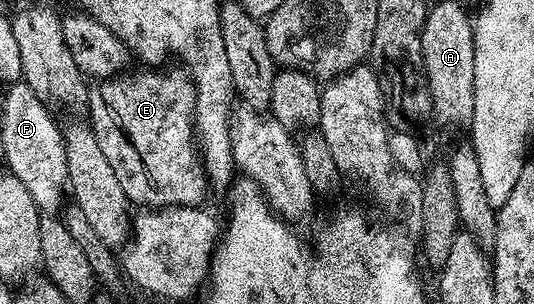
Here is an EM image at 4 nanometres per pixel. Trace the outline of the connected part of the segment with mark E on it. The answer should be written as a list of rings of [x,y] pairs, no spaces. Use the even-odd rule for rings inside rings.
[[[184,67],[168,68],[145,70],[149,72],[141,72],[138,76],[121,74],[116,78],[101,78],[87,92],[87,120],[99,142],[99,150],[103,150],[103,158],[107,158],[111,170],[115,170],[115,178],[119,178],[125,197],[134,205],[141,204],[137,206],[149,210],[172,208],[179,204],[196,208],[206,203],[205,191],[211,188],[195,143],[197,88]]]

